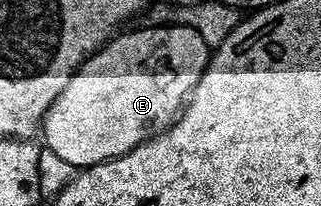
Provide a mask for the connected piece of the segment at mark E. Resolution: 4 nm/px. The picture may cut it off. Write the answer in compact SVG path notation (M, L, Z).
M142 26L142 30L129 30L110 38L97 53L86 58L81 68L70 76L67 88L55 96L43 123L43 146L52 157L67 160L75 168L88 168L130 154L139 143L164 134L176 122L209 65L211 47L190 26Z

